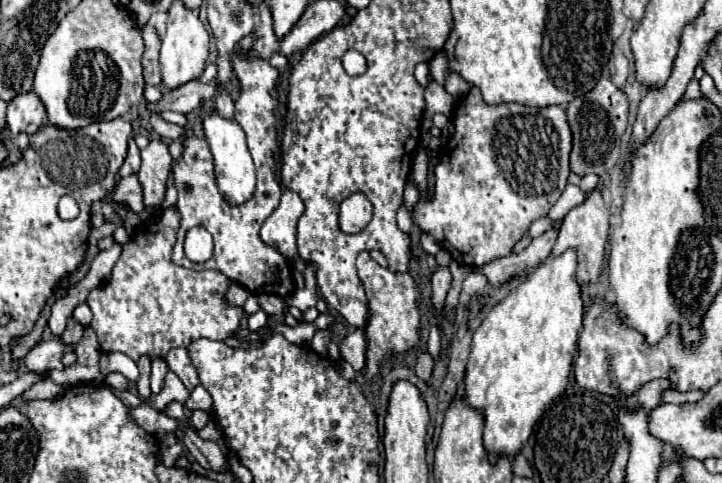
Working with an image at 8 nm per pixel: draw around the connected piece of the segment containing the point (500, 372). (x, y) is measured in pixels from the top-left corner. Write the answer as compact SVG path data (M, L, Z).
M577 251L549 255L481 321L467 363L465 399L485 411L483 441L491 461L499 455L513 457L527 443L543 411L565 391L583 327L581 321L583 299L577 283Z

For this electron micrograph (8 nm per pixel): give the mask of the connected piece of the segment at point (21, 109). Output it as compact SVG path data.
M35 91L25 95L17 95L17 99L9 101L7 107L7 125L13 135L17 133L35 133L45 123L45 105L37 99Z

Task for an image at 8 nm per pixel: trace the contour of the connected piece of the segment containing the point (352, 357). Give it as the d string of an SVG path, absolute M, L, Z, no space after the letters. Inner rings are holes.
M363 329L351 331L341 343L341 355L355 371L361 371L365 367L365 349L367 349L367 341Z

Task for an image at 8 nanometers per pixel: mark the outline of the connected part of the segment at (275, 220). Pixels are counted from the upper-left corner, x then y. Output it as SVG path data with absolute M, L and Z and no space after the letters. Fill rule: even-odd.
M285 189L279 207L265 219L261 227L261 239L273 247L279 249L287 259L297 255L295 245L295 231L297 231L297 219L303 215L305 207L301 197L295 191Z

